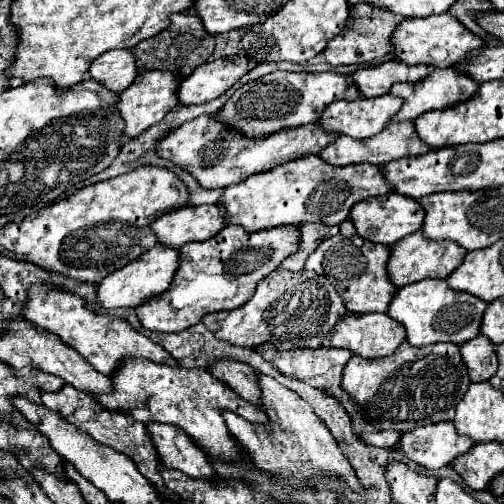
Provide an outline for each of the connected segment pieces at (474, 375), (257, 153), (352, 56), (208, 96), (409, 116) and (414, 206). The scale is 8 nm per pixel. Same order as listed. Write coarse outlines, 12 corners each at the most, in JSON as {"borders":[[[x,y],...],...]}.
{"borders":[[[476,336],[460,346],[472,382],[498,370],[494,344]],[[200,116],[156,154],[202,188],[226,188],[318,154],[318,124],[244,138]],[[352,6],[346,28],[328,42],[332,66],[362,64],[392,50],[404,18]],[[214,60],[178,86],[182,106],[204,104],[248,72],[248,60]],[[454,68],[390,88],[404,100],[392,122],[464,102],[478,86]],[[386,194],[350,210],[360,238],[392,246],[420,230],[424,210]]]}

